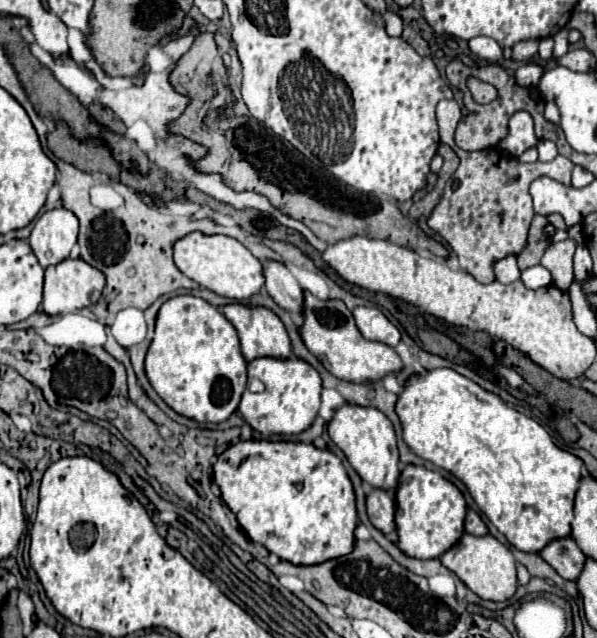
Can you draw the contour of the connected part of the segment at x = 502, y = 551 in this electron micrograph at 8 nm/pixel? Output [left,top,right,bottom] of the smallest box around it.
[440,534,518,602]

